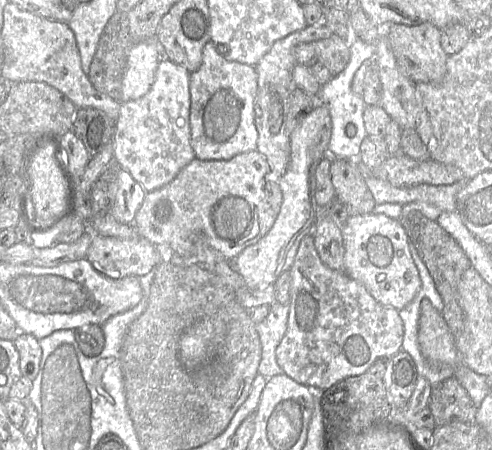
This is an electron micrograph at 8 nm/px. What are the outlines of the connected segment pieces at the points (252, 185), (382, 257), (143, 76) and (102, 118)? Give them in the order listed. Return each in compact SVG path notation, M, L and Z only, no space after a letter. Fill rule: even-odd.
M257 150L238 154L229 160L205 161L195 158L171 182L146 193L133 225L140 236L155 246L168 246L184 260L193 260L195 237L204 235L212 248L227 260L234 261L246 247L257 243L268 233L281 204L279 178L271 173L265 156Z
M381 213L348 216L342 225L344 272L362 284L384 306L400 311L419 289L421 279L410 252L409 237L399 220Z
M156 38L132 46L122 80L121 103L137 100L150 90L162 57L162 45Z
M80 108L74 116L72 131L84 143L92 159L114 142L116 122L99 109Z

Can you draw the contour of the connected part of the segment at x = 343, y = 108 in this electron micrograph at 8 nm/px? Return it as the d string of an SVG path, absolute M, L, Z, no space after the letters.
M356 39L350 46L350 60L346 68L340 74L333 76L327 84L323 85L316 97L317 102L326 105L329 109L332 132L328 144L328 153L336 158L359 160L361 144L367 137L363 119L363 113L367 105L361 95L352 91L351 84L355 73L363 63L375 58L376 49L376 45Z

